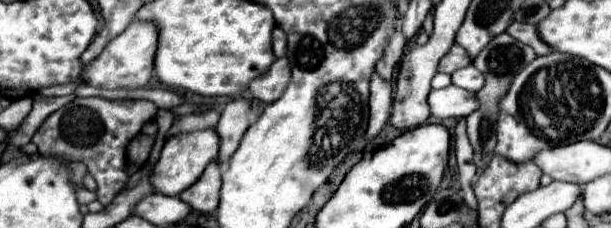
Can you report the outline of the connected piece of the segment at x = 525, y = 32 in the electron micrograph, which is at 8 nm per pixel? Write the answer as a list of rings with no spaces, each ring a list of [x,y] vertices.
[[[513,22],[505,32],[511,34],[513,38],[517,38],[519,42],[525,42],[527,46],[531,46],[531,48],[537,52],[537,56],[545,56],[545,54],[551,52],[549,46],[545,46],[545,42],[541,42],[541,38],[537,38],[537,30],[535,30],[535,26],[531,26],[531,24]]]

